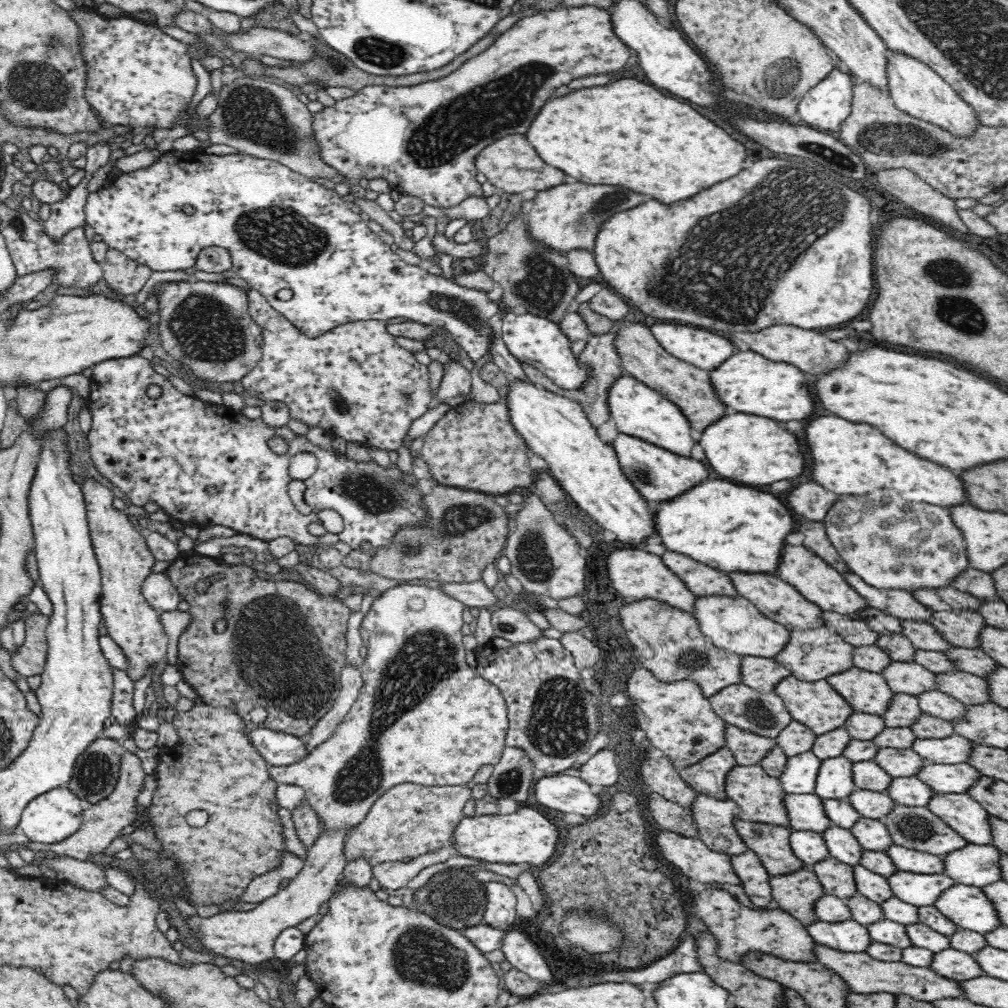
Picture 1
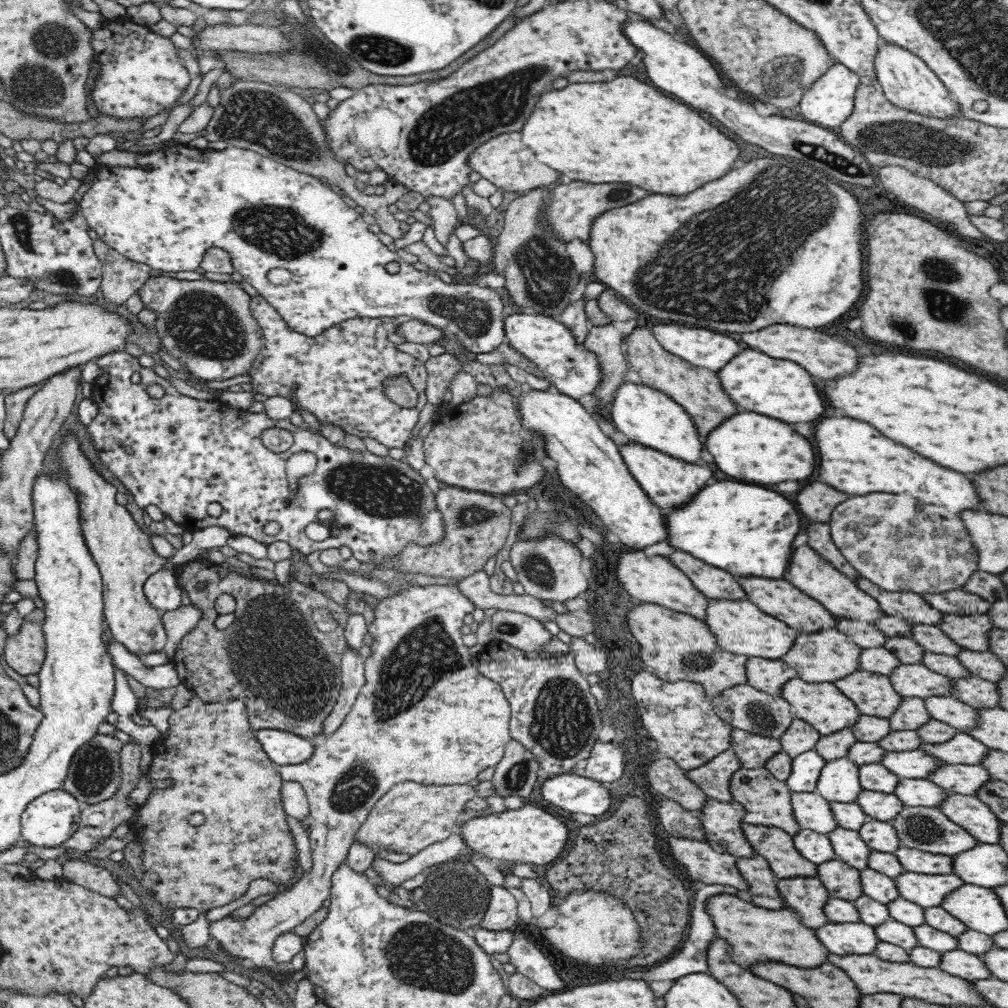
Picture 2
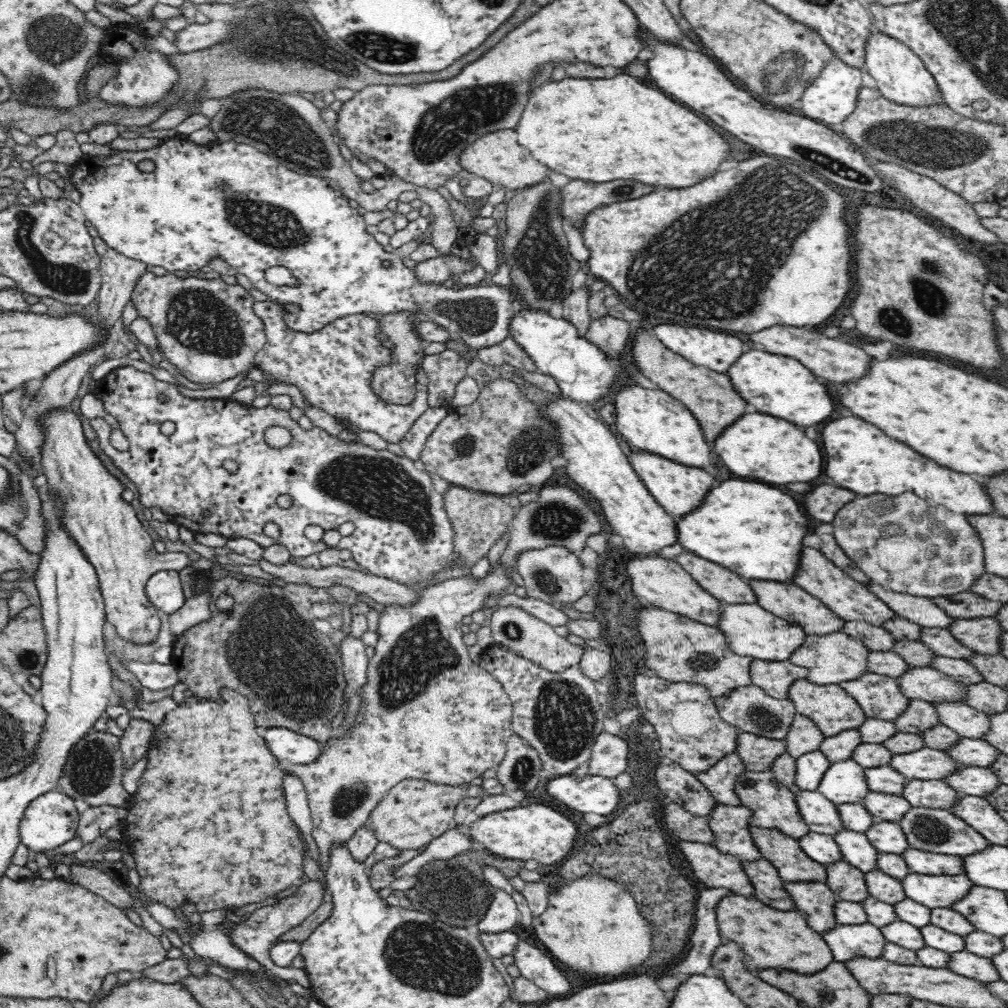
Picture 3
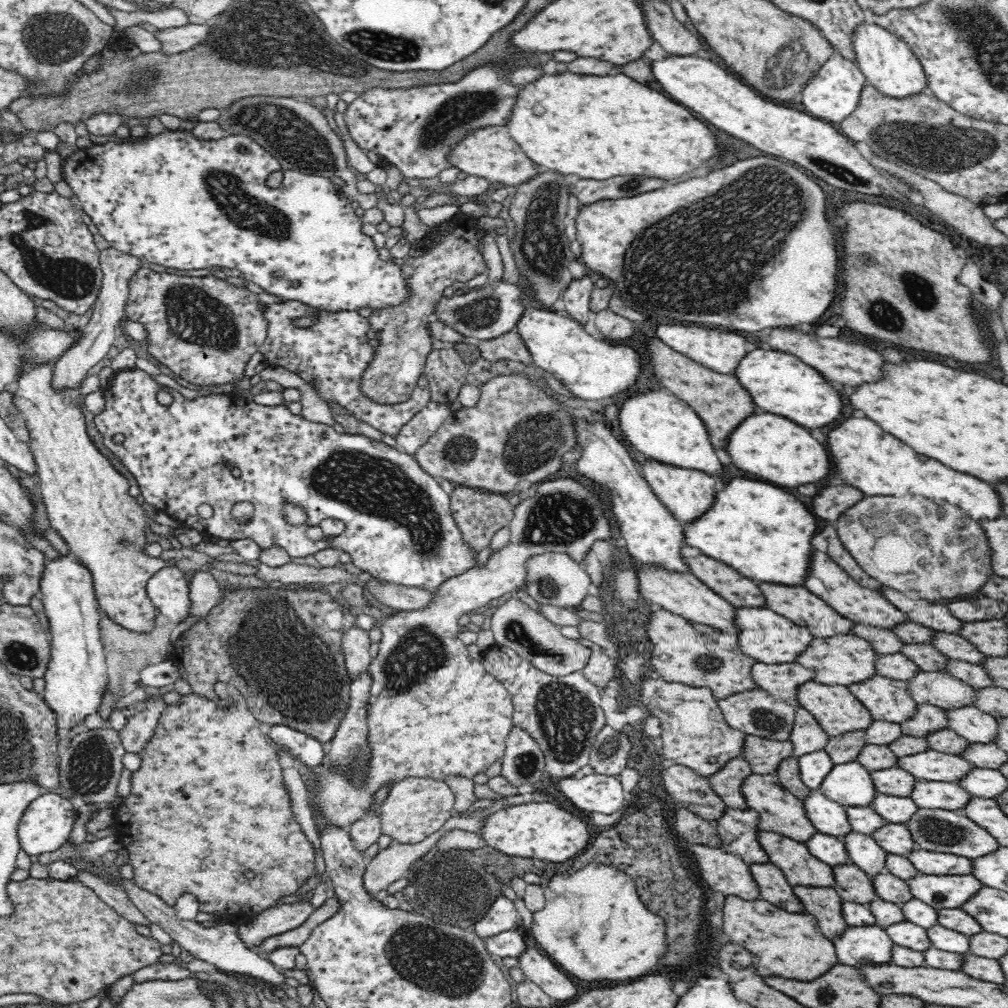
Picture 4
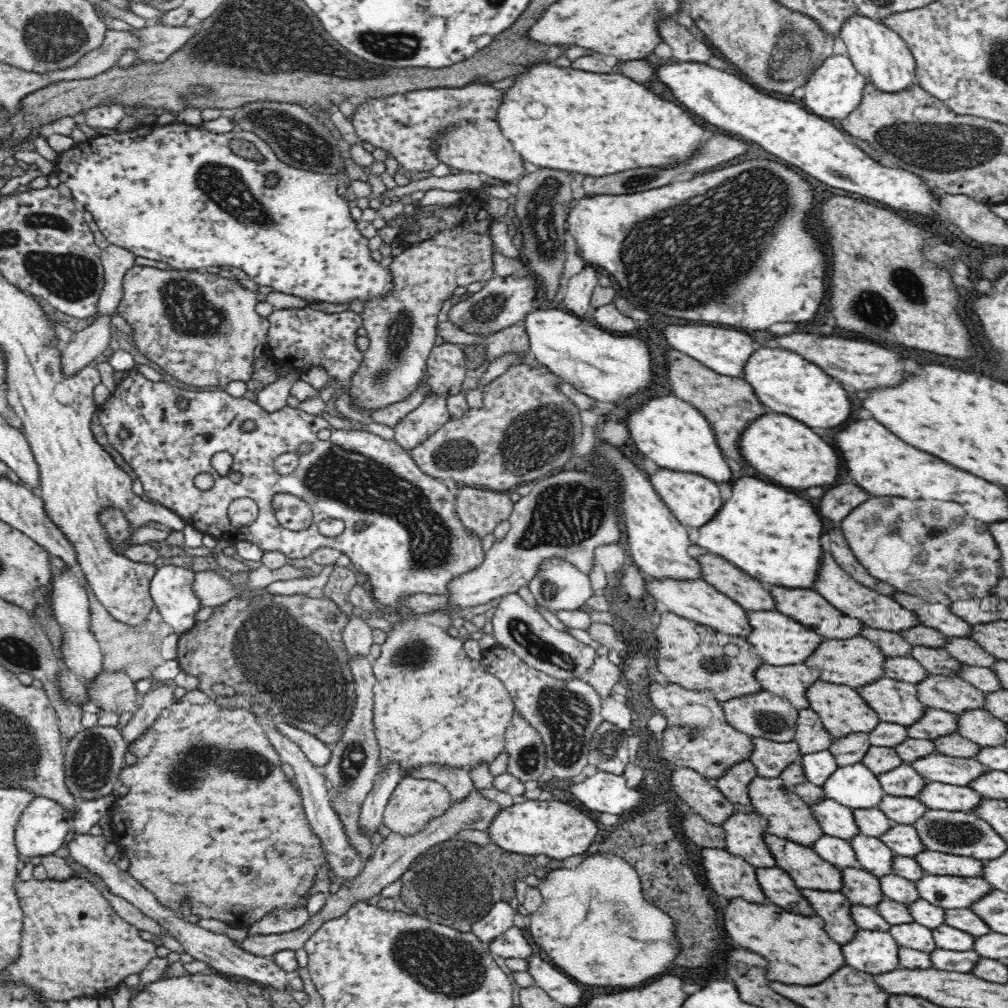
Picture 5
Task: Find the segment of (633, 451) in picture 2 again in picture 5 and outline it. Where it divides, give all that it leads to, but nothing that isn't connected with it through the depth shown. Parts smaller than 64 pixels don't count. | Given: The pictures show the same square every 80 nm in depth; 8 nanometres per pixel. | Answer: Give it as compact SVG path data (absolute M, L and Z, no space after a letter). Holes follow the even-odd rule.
M660 470L648 477L650 477L649 482L653 485L655 492L681 524L686 527L702 528L706 522L710 522L710 518L714 518L714 514L718 514L718 510L724 502L720 498L718 486L700 474Z

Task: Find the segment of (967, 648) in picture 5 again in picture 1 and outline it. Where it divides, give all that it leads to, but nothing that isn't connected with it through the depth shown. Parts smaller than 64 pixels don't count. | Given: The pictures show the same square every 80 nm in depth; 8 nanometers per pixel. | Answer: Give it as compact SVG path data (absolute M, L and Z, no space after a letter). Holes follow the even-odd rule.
M902 620L903 635L908 637L912 644L920 650L931 650L945 653L950 644L929 622Z

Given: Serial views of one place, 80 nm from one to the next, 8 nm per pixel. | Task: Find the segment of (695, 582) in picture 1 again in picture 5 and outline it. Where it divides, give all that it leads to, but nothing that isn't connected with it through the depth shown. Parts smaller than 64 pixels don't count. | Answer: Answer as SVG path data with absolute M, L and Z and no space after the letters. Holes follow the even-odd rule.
M706 554L697 558L702 567L703 579L718 592L738 602L750 612L778 612L774 597L754 578L746 576L734 564L720 556Z

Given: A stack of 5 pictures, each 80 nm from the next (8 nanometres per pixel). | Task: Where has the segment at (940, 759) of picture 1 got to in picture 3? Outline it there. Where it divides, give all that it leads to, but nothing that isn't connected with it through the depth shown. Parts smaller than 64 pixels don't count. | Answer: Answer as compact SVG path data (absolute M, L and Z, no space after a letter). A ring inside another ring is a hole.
M961 738L960 744L947 750L947 753L963 766L982 768L991 768L991 764L994 764L998 755L1002 754L1002 752L990 745L986 740L970 740L966 738Z

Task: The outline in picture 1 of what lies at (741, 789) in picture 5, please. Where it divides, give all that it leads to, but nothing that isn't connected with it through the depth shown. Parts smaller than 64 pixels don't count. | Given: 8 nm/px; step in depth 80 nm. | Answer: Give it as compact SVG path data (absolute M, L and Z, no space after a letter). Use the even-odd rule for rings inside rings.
M726 747L678 771L680 776L698 793L717 799L728 799L725 789L726 777L736 765L733 752Z

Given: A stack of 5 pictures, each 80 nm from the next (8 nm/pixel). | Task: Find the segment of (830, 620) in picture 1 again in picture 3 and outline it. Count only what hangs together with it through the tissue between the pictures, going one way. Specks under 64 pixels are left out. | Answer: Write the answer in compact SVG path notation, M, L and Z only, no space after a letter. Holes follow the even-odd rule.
M846 621L843 631L852 638L861 640L868 650L874 652L892 651L896 642L884 626L873 625L866 621Z

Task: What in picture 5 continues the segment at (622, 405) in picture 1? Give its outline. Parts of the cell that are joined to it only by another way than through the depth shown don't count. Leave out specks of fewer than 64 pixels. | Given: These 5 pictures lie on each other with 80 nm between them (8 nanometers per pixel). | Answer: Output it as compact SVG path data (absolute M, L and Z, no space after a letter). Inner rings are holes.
M676 396L654 398L648 404L632 412L628 420L631 440L642 454L654 460L658 467L675 472L700 474L714 482L730 482L732 470L726 464L722 450L714 438L714 430L705 416L689 402Z

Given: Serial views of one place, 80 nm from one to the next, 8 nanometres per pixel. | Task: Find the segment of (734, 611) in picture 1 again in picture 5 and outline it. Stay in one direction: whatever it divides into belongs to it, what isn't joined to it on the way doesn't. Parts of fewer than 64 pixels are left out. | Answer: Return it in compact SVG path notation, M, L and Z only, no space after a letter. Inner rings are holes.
M747 612L753 629L747 636L747 642L753 646L757 655L766 664L772 666L788 666L802 664L824 640L822 636L809 626L796 622L793 618L780 612Z

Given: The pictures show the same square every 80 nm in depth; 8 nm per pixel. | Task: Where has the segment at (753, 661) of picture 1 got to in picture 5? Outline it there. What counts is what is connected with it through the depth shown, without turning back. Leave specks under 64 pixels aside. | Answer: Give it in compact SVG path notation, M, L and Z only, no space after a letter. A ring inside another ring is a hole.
M764 663L756 669L755 678L764 691L787 698L794 708L802 710L811 708L806 698L806 691L819 679L819 669L810 668L805 663L788 666L772 666Z

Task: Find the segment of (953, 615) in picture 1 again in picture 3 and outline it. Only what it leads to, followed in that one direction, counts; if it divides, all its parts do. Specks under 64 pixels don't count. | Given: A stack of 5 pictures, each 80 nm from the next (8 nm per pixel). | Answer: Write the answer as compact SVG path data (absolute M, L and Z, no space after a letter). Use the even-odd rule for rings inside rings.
M997 618L957 619L948 629L954 638L964 642L976 653L1001 653L1001 632L1004 630Z

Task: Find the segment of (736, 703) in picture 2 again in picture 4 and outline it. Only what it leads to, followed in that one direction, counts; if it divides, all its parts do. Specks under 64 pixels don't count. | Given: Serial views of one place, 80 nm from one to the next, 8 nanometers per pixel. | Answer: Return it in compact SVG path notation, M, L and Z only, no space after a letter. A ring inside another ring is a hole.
M757 686L755 689L730 695L717 703L723 712L726 722L737 731L767 740L790 740L797 708L768 694L760 687Z

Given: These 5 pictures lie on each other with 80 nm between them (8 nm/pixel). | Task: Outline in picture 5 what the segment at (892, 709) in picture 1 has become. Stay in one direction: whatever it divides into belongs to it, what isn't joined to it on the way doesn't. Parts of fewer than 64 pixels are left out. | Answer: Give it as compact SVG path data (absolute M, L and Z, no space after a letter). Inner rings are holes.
M928 707L916 724L907 726L908 737L916 740L934 741L942 736L956 733L959 727L956 713Z

